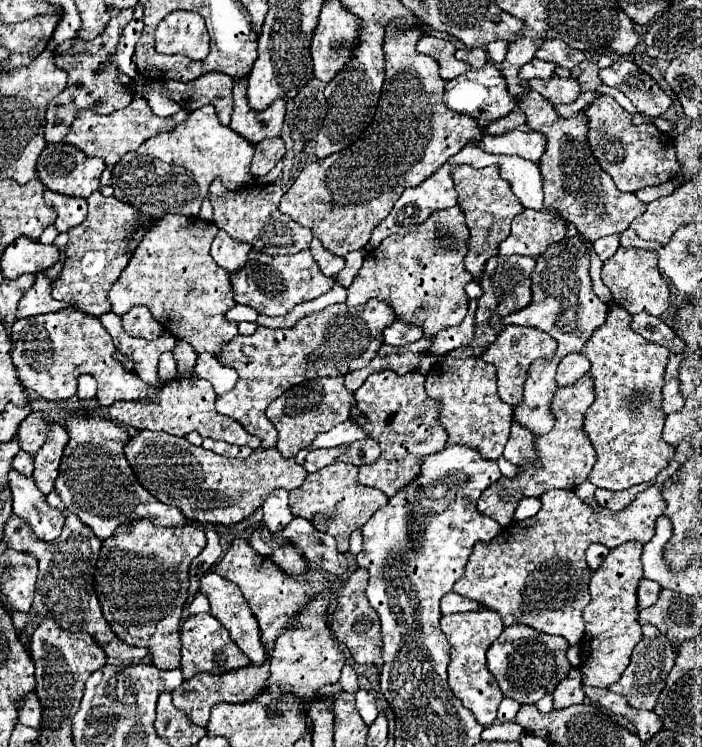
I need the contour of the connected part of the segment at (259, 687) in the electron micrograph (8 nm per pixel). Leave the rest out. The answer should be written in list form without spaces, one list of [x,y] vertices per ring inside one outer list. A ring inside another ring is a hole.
[[[268,660],[262,666],[254,666],[250,664],[246,670],[232,670],[232,674],[196,674],[192,680],[182,682],[182,686],[178,690],[172,692],[174,696],[174,706],[178,706],[178,710],[186,712],[188,718],[196,724],[206,728],[208,718],[210,718],[210,710],[212,706],[216,706],[218,702],[232,702],[232,704],[242,704],[248,700],[254,700],[258,694],[262,694],[266,690],[266,682],[270,678],[270,670],[268,670]]]

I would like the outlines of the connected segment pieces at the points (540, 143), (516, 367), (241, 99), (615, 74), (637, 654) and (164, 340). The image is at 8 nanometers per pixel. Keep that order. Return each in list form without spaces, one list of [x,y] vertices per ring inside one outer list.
[[[526,124],[520,126],[518,130],[510,132],[510,134],[502,134],[498,138],[490,138],[488,134],[482,136],[482,142],[476,142],[474,146],[480,146],[482,150],[490,152],[490,154],[516,154],[520,158],[532,160],[532,162],[540,162],[540,156],[544,154],[544,146],[546,146],[546,138],[536,132],[530,130]]]
[[[506,326],[500,332],[500,336],[494,340],[494,344],[490,344],[490,350],[486,350],[482,360],[496,366],[500,398],[506,404],[510,404],[512,408],[516,408],[522,402],[522,388],[524,388],[524,380],[526,380],[524,376],[528,372],[528,366],[538,358],[552,358],[554,350],[556,350],[556,342],[546,332],[540,332],[534,328],[524,328],[524,326]]]
[[[246,78],[234,80],[234,112],[230,128],[246,138],[250,144],[258,144],[264,138],[280,136],[284,124],[284,102],[276,102],[262,110],[262,114],[254,114],[246,102]]]
[[[618,60],[610,68],[600,70],[600,78],[606,86],[626,94],[632,104],[648,116],[662,116],[672,104],[670,96],[630,60]]]
[[[644,626],[642,632],[644,632],[644,638],[634,648],[632,660],[630,660],[626,672],[622,674],[620,682],[614,682],[610,686],[610,690],[616,692],[616,694],[620,694],[620,696],[624,696],[632,708],[654,710],[654,704],[656,704],[656,700],[658,700],[664,684],[666,684],[668,672],[674,666],[674,658],[676,656],[670,650],[670,642],[666,642],[666,638],[662,638],[662,634],[658,634],[658,630],[654,630],[654,626]]]
[[[108,312],[100,316],[106,332],[112,336],[116,352],[134,360],[134,372],[144,382],[156,382],[158,380],[158,356],[162,352],[170,352],[174,348],[176,338],[170,334],[158,336],[154,342],[146,342],[144,338],[130,338],[120,324],[120,316]]]

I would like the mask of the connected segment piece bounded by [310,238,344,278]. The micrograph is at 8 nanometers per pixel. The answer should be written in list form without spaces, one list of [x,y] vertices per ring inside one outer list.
[[[314,238],[310,242],[310,252],[312,252],[312,258],[318,262],[318,268],[322,270],[324,276],[332,276],[334,278],[344,268],[344,258],[334,256],[328,250],[324,250],[322,244],[318,242],[318,238]]]

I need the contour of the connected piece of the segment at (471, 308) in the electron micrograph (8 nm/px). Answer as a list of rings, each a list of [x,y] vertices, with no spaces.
[[[476,300],[468,302],[468,314],[466,318],[458,324],[458,326],[450,326],[448,330],[442,330],[434,336],[432,340],[432,348],[430,354],[432,356],[444,356],[446,352],[458,348],[458,346],[466,346],[472,342],[474,338],[474,314],[476,314]]]

